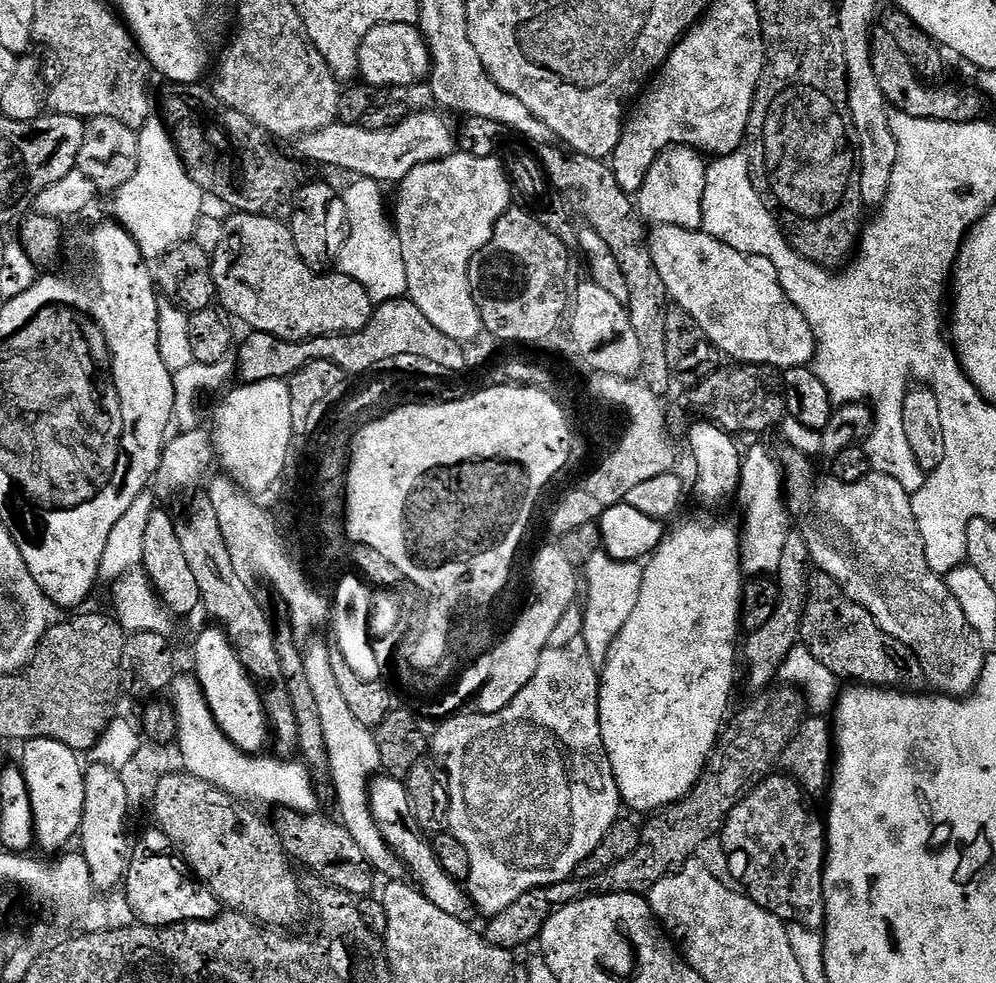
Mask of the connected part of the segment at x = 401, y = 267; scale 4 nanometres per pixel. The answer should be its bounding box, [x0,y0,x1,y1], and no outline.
[338,178,408,305]

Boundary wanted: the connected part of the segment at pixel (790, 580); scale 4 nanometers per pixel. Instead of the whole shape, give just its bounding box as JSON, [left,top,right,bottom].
[742,531,812,690]

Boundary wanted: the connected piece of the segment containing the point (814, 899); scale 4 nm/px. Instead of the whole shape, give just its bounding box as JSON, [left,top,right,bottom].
[722,774,828,930]

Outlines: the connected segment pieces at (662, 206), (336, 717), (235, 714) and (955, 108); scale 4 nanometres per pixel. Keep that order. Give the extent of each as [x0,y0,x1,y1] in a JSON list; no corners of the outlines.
[[636,146,707,231],[302,643,405,878],[192,626,270,753],[871,26,980,124]]

